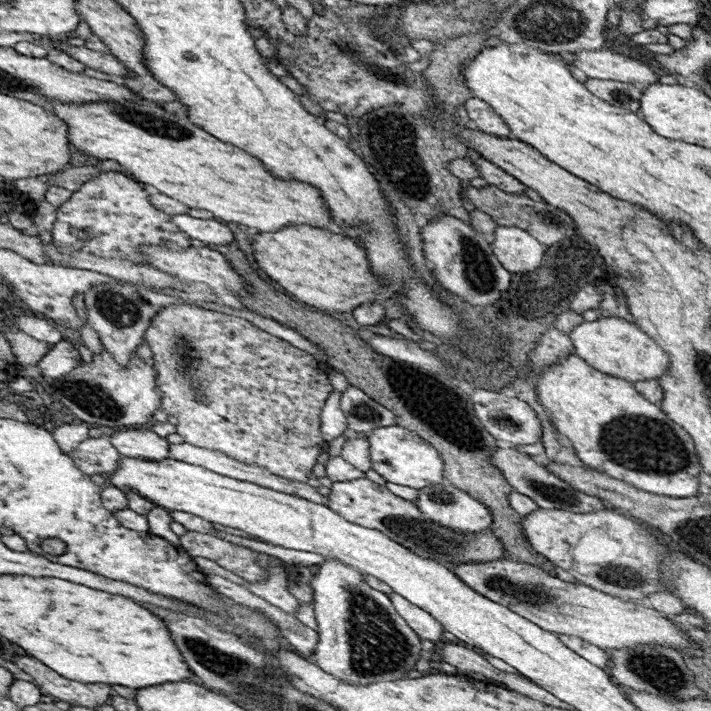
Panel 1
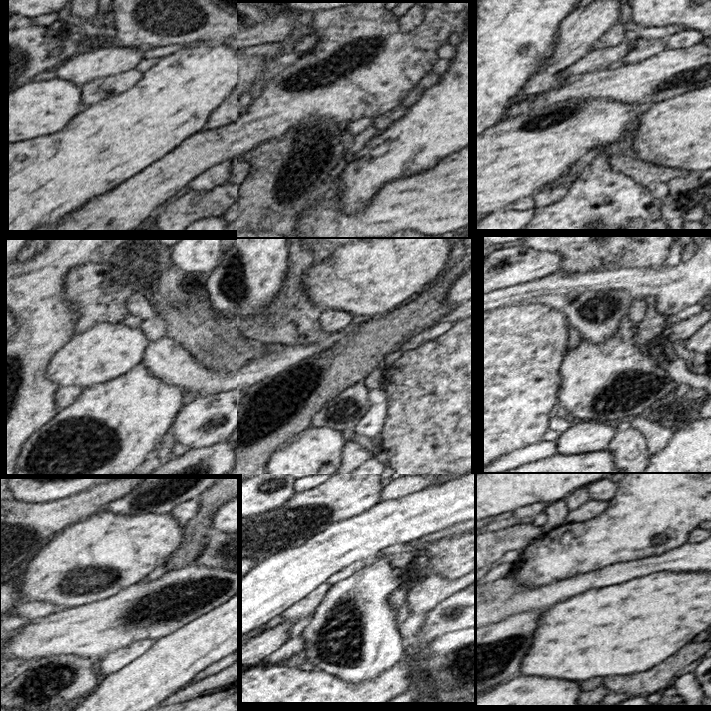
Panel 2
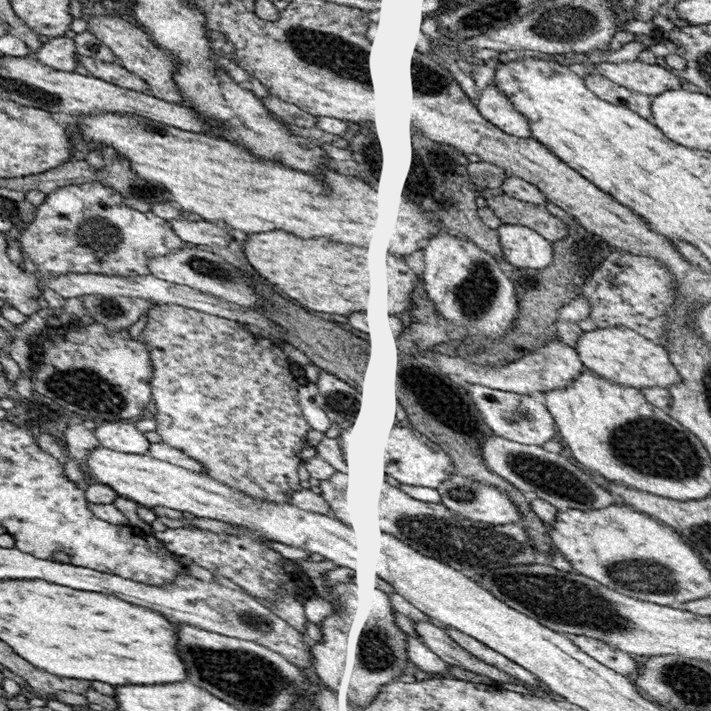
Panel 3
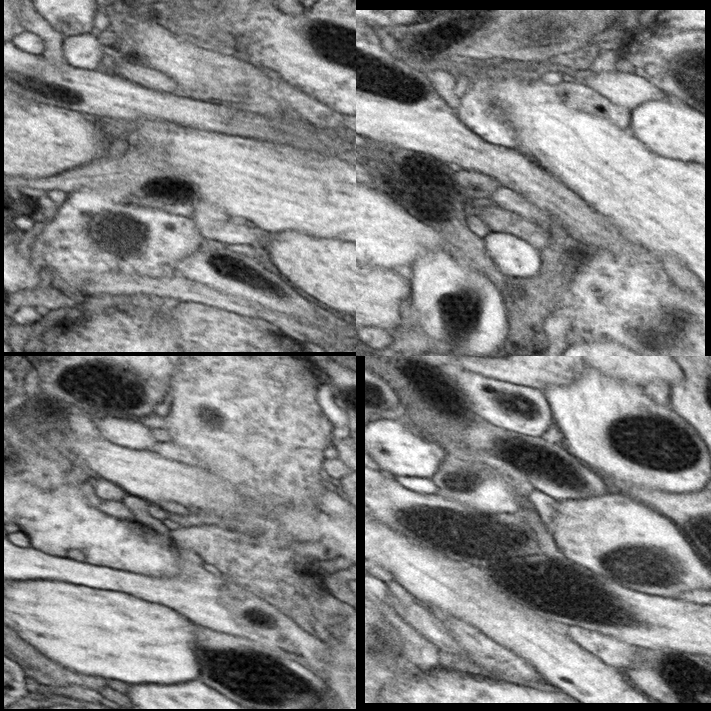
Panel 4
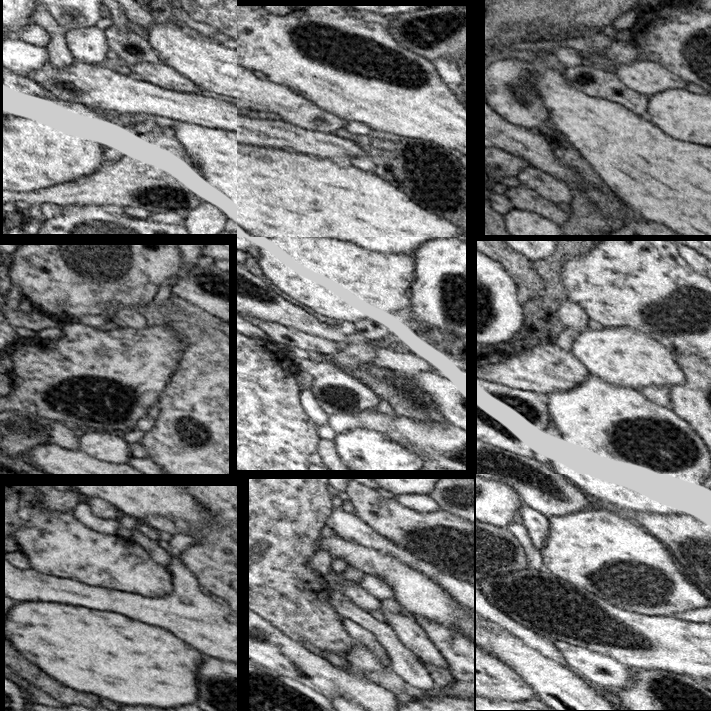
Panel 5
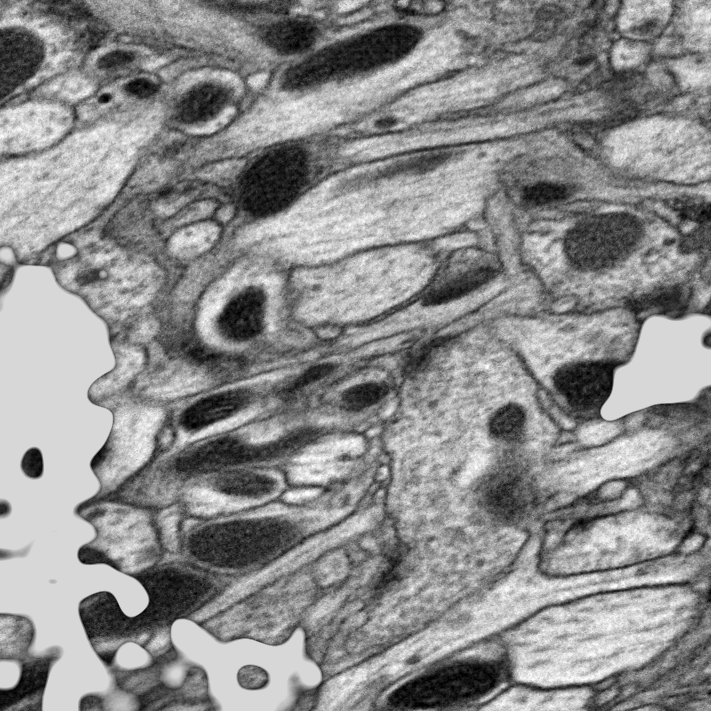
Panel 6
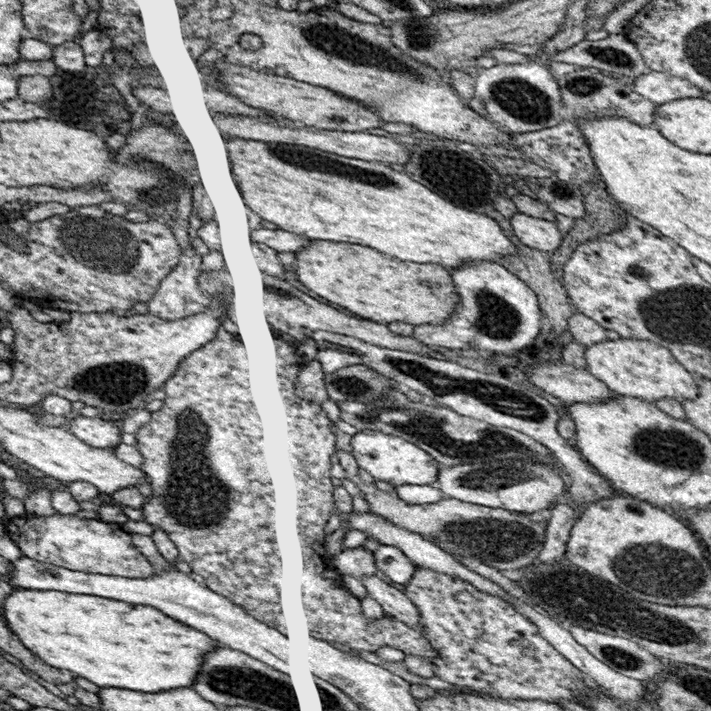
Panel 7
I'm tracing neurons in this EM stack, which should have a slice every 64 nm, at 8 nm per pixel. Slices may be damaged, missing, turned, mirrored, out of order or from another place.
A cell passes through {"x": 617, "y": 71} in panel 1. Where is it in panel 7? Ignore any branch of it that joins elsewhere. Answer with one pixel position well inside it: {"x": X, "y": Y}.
{"x": 654, "y": 86}

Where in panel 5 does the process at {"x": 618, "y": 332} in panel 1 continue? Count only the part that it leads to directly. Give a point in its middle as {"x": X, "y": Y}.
{"x": 624, "y": 357}

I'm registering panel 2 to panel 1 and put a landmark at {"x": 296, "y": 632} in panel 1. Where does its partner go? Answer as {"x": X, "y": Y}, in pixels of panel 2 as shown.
{"x": 418, "y": 622}

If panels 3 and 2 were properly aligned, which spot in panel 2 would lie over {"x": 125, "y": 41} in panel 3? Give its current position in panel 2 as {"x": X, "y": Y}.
{"x": 569, "y": 34}

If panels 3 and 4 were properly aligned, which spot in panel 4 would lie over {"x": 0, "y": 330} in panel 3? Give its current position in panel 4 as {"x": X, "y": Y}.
{"x": 16, "y": 327}

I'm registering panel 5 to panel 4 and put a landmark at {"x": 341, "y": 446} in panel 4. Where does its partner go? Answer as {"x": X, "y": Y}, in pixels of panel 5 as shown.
{"x": 326, "y": 449}

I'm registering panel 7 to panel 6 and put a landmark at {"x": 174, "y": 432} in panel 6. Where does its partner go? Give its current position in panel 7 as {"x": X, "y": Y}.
{"x": 557, "y": 427}

